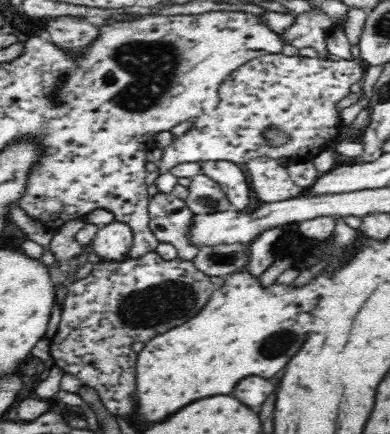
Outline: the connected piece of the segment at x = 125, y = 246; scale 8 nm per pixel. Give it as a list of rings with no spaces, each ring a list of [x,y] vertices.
[[[113,221],[97,231],[91,245],[96,259],[118,262],[131,251],[132,239],[128,225]]]

